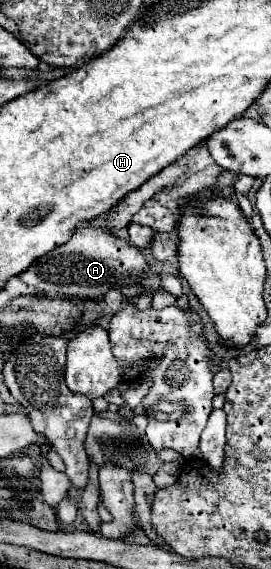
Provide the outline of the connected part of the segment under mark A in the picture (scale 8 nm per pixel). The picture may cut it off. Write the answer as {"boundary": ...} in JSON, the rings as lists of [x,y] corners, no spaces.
{"boundary":[[[93,226],[77,228],[71,242],[57,246],[55,250],[51,250],[51,254],[39,258],[39,262],[35,262],[35,266],[31,266],[31,270],[27,270],[27,274],[21,274],[19,278],[37,292],[81,300],[101,300],[109,288],[119,288],[125,300],[133,302],[143,294],[153,296],[163,288],[161,276],[151,270],[147,258],[139,248],[103,228]]]}

